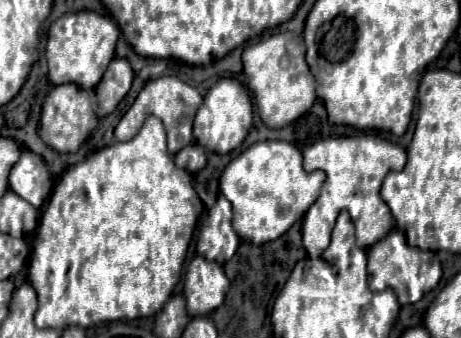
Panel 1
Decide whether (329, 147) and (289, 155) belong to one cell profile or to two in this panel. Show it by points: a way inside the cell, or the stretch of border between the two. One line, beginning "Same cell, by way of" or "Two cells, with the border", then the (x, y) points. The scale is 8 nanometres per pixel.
Two cells, with the border (301, 148), (303, 168), (308, 173), (320, 170), (327, 175), (320, 196), (309, 206), (301, 220)

